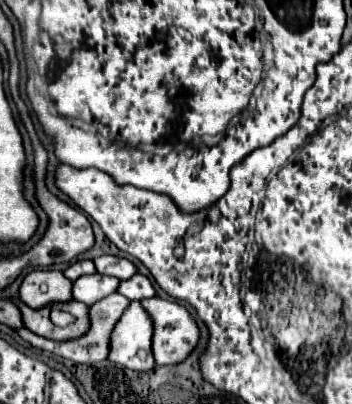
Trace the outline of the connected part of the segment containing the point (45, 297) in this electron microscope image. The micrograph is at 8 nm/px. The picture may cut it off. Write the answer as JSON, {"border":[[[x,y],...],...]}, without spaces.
{"border":[[[32,270],[20,284],[20,300],[30,308],[42,308],[50,302],[68,302],[72,282],[60,270]]]}

